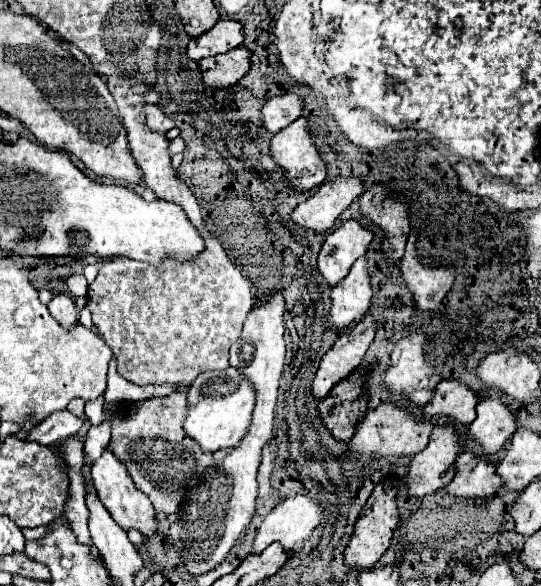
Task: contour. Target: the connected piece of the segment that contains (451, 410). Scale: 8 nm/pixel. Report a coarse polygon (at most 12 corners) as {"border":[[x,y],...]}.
{"border":[[441,380],[425,420],[471,424],[477,396],[465,384]]}

